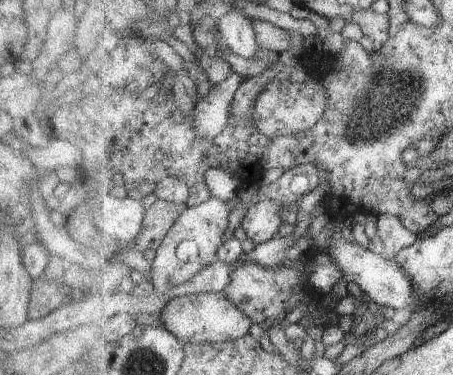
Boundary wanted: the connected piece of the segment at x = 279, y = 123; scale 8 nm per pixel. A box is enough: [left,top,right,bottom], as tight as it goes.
[254,80,329,138]

